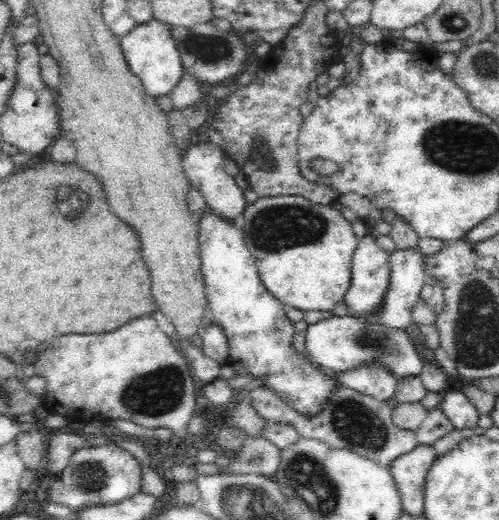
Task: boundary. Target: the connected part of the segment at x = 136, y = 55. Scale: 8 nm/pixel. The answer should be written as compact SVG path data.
M153 19L150 22L138 23L135 28L119 39L122 54L130 71L140 78L147 94L153 97L169 94L170 90L178 84L183 72L180 53L172 38L169 26Z

